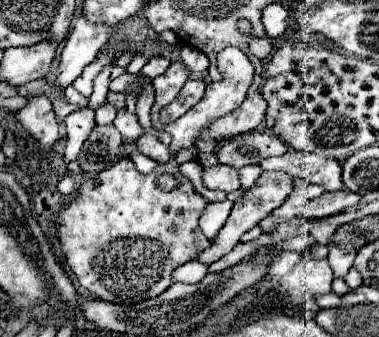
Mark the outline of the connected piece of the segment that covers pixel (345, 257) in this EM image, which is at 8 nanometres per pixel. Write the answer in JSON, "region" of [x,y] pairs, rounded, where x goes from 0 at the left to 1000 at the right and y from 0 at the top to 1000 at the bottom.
{"region":[[[873,736],[873,742],[868,742],[863,777],[873,783],[873,801],[879,801],[879,813],[884,813],[889,825],[905,825],[905,819],[926,801],[926,789],[931,789],[931,760],[937,760],[937,748],[926,748],[926,742],[921,742],[921,754],[900,748],[894,736]]]}

